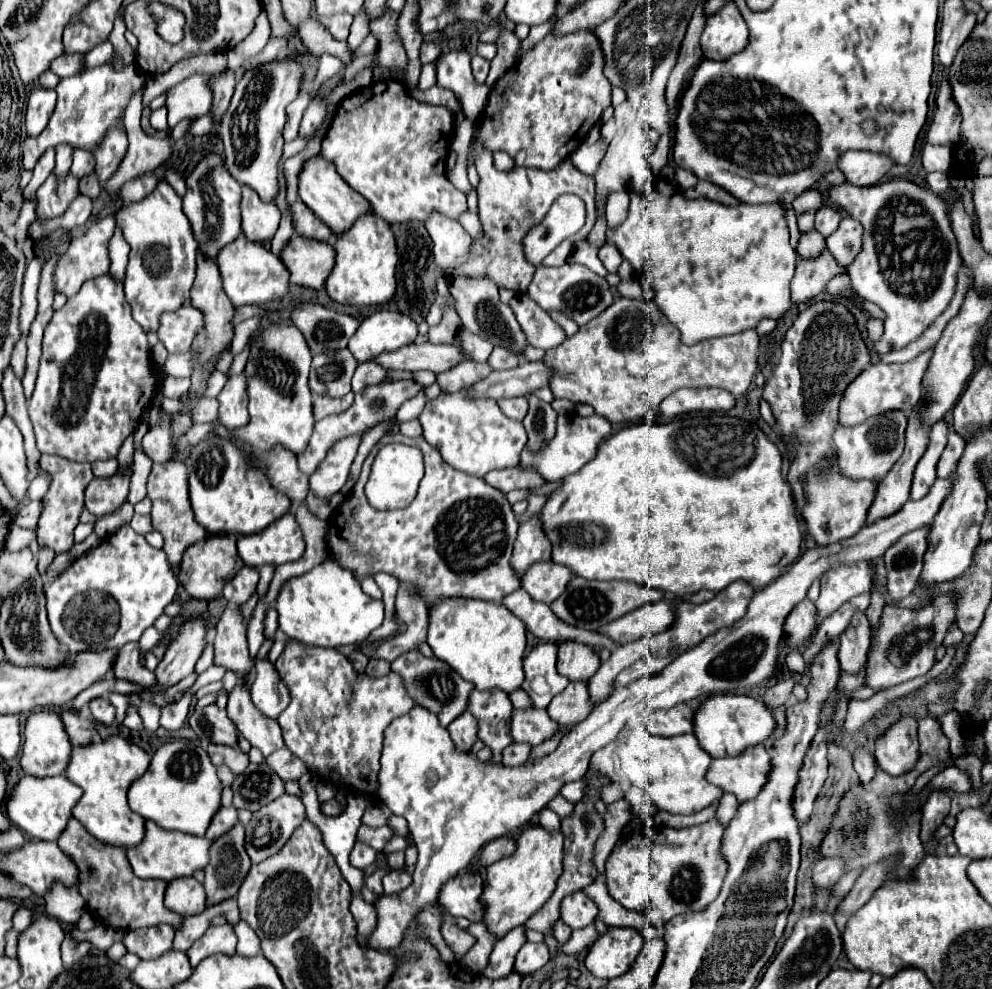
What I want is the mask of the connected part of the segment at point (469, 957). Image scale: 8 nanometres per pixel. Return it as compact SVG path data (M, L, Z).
M473 923L469 929L467 929L473 937L477 937L477 943L467 951L467 955L459 961L463 969L467 969L469 973L481 973L485 967L487 967L487 961L489 961L489 955L491 955L491 949L495 945L495 937L485 929L483 923Z

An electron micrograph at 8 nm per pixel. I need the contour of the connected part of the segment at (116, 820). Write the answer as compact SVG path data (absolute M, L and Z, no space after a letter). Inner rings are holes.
M109 735L107 739L91 745L75 745L71 751L71 761L65 769L65 777L83 789L79 805L75 805L73 817L99 841L115 847L133 847L143 839L145 819L133 813L127 805L127 789L131 781L141 777L149 765L149 755L123 739L121 735Z

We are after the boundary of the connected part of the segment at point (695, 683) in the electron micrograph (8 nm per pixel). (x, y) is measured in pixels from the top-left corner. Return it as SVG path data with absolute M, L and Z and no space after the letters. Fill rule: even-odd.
M937 479L923 499L909 499L903 509L899 509L899 513L865 525L847 541L829 547L807 549L789 571L785 571L771 585L755 591L747 613L735 621L731 629L713 633L703 643L695 645L695 649L669 663L661 673L633 681L627 687L617 687L605 703L595 707L595 711L583 723L571 729L567 741L563 741L559 749L545 755L537 763L503 767L481 763L469 753L459 753L449 739L447 729L441 727L439 719L421 705L415 705L409 713L391 721L391 725L387 725L383 731L379 797L395 815L407 819L411 837L419 849L419 861L415 865L413 883L405 891L383 895L377 901L377 929L369 937L369 947L397 947L411 917L427 903L437 901L441 885L467 867L481 845L517 831L537 811L541 811L565 783L583 779L591 755L617 739L631 713L631 707L641 705L651 709L667 709L701 695L735 691L739 687L757 685L763 679L769 679L777 669L785 619L793 607L805 599L811 583L833 565L847 561L855 563L861 559L873 561L895 541L899 541L903 533L931 525L939 505L943 505L951 493L951 485L951 479Z

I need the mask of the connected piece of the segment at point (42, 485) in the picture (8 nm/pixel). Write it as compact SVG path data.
M39 465L37 467L37 471L37 476L31 482L27 491L27 497L25 497L25 501L22 501L20 503L20 507L28 505L31 501L41 500L49 489L49 486L51 484L51 477L49 475L40 475L41 468Z

